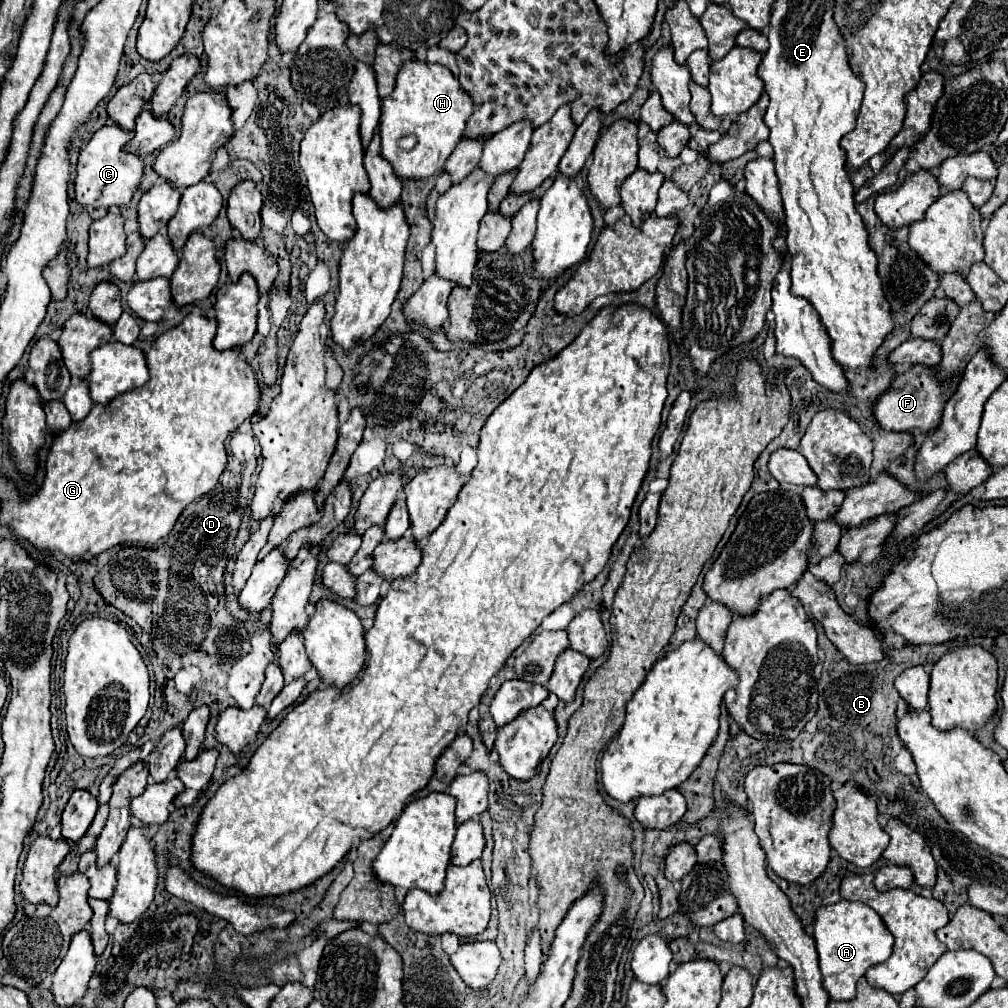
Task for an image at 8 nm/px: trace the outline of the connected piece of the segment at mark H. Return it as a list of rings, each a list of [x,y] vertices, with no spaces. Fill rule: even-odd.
[[[378,44],[372,68],[376,72],[378,94],[380,98],[386,96],[382,100],[382,118],[378,126],[382,156],[392,164],[400,178],[426,180],[440,174],[452,150],[462,140],[466,120],[474,112],[472,96],[460,88],[458,78],[446,66],[420,62],[412,50],[398,48],[396,44]]]

